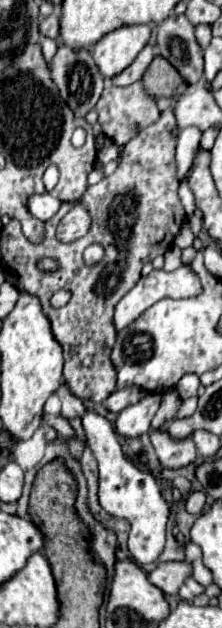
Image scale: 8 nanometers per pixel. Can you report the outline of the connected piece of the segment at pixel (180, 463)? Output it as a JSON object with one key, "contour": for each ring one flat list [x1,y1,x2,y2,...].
{"contour":[[152,430,150,440,158,454,162,468,178,470,178,468,184,468,196,460,196,446,190,438,186,438,184,442,176,442,176,440,168,438,166,432]]}

